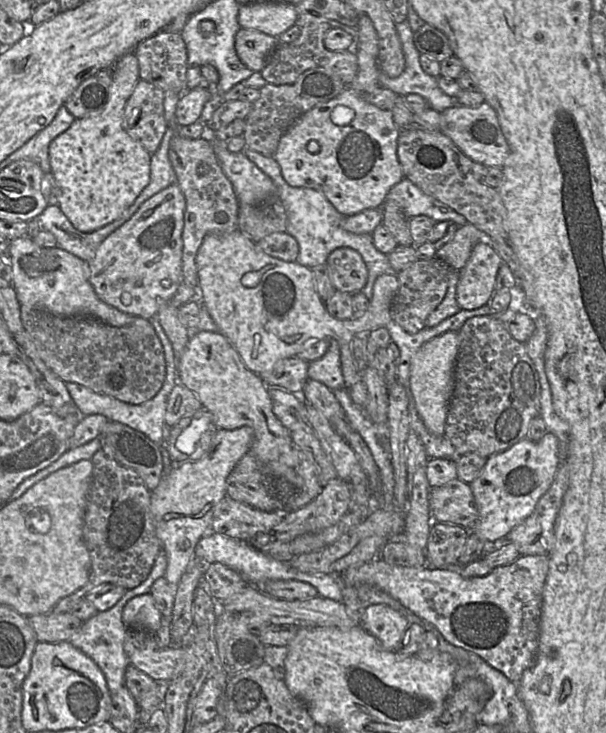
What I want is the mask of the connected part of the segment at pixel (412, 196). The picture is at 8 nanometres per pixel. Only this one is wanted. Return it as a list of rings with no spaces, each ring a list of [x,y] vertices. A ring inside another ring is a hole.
[[[406,178],[389,190],[386,199],[395,201],[408,219],[423,215],[433,219],[436,223],[450,221],[459,227],[467,223],[462,215],[423,193]]]

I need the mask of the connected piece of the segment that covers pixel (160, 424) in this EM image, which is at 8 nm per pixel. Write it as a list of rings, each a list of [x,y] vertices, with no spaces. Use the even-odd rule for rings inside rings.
[[[155,315],[151,317],[149,321],[163,347],[166,368],[165,380],[162,384],[162,387],[153,398],[142,404],[134,405],[125,403],[105,394],[94,392],[91,389],[74,382],[65,382],[65,385],[71,398],[75,402],[78,410],[82,415],[88,416],[93,414],[100,414],[105,416],[110,421],[117,421],[123,423],[129,426],[130,428],[146,435],[161,449],[162,447],[164,447],[164,442],[166,440],[167,427],[165,424],[164,416],[166,411],[167,399],[169,393],[177,383],[177,368],[175,364],[174,351],[171,342],[165,334],[159,322],[158,316]]]

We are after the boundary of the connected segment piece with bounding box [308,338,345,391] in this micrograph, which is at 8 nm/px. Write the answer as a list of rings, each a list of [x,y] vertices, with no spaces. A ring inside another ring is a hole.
[[[329,339],[328,351],[317,360],[309,362],[308,378],[319,381],[329,389],[336,390],[345,387],[341,367],[340,346],[336,339]]]

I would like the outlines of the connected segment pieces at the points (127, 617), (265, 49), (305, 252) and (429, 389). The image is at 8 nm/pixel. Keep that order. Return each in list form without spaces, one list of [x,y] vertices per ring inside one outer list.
[[[150,592],[133,597],[122,612],[124,624],[128,629],[143,630],[154,634],[161,626],[162,616]]]
[[[240,28],[235,37],[235,50],[241,62],[253,72],[261,72],[278,38],[257,30]]]
[[[245,149],[245,154],[251,162],[273,180],[277,187],[277,196],[283,203],[287,214],[285,232],[293,236],[299,245],[299,255],[296,262],[306,267],[314,268],[326,263],[328,255],[337,248],[347,247],[356,250],[361,255],[368,270],[368,280],[362,291],[371,302],[377,277],[394,272],[387,255],[375,248],[372,236],[370,234],[354,234],[344,230],[340,226],[344,216],[334,208],[322,193],[311,188],[290,186],[285,181],[275,157],[266,157],[251,149]]]
[[[448,331],[424,343],[411,360],[410,389],[424,426],[435,436],[445,435],[448,406],[454,389],[458,348],[459,331]]]

